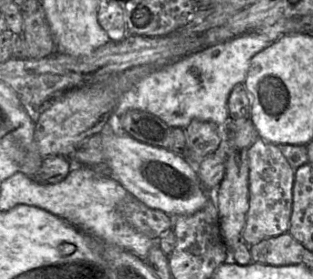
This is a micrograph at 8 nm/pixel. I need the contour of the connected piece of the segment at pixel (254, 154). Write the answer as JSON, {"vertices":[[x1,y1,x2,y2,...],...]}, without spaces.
{"vertices":[[260,138,248,148,248,160,249,210,242,232,242,240,248,246,252,246,263,239,289,231,295,170,283,156,278,145]]}

